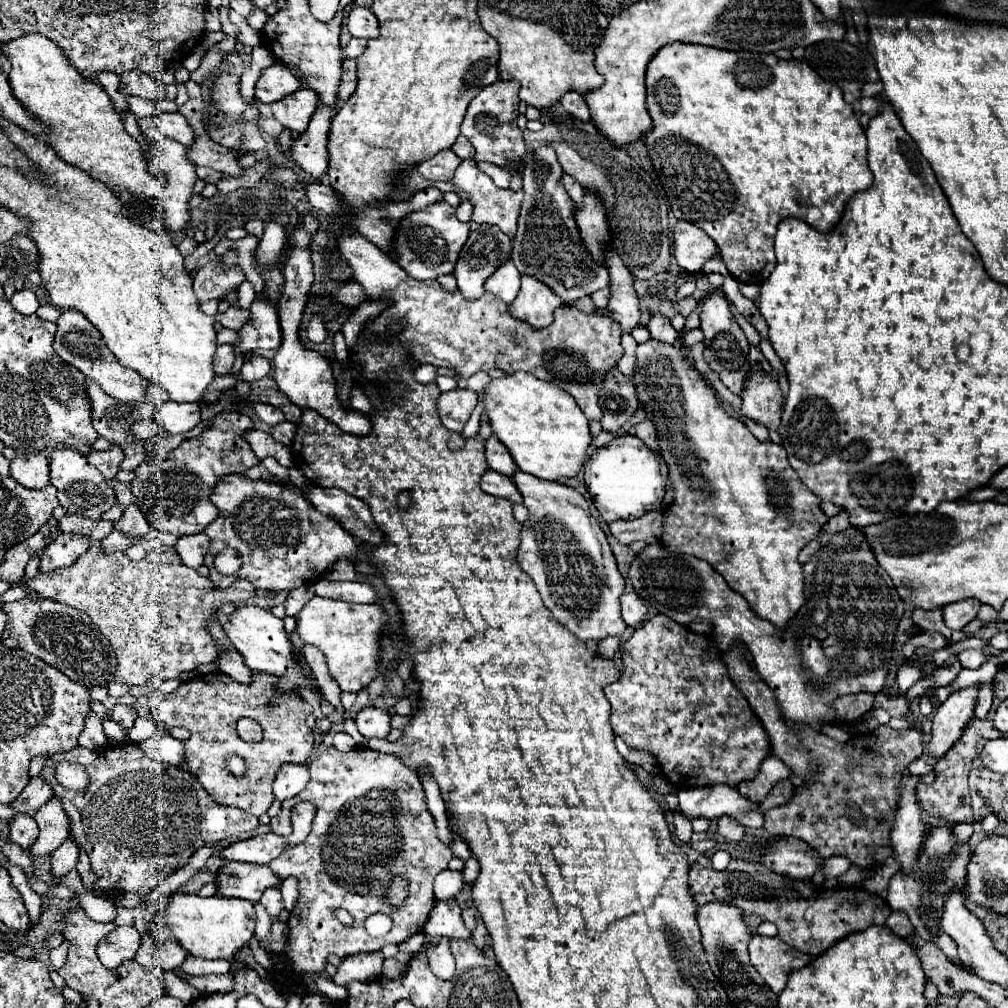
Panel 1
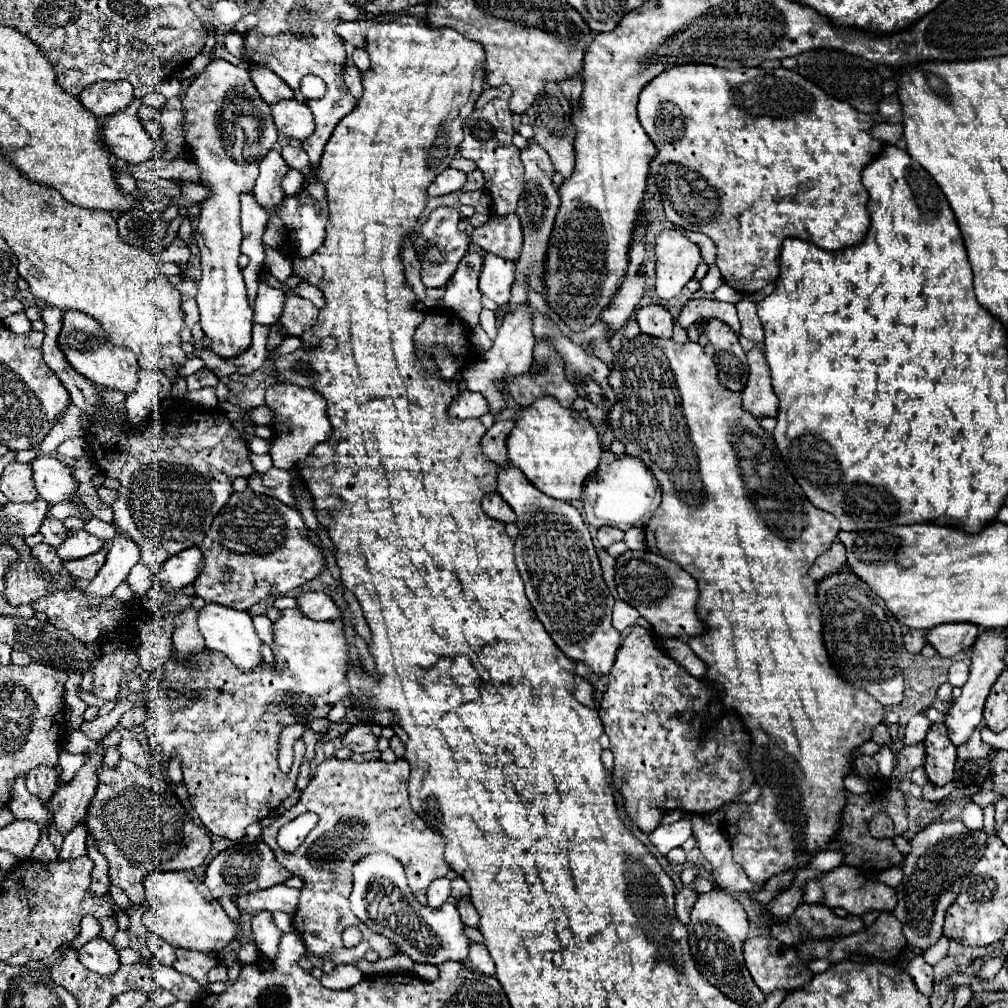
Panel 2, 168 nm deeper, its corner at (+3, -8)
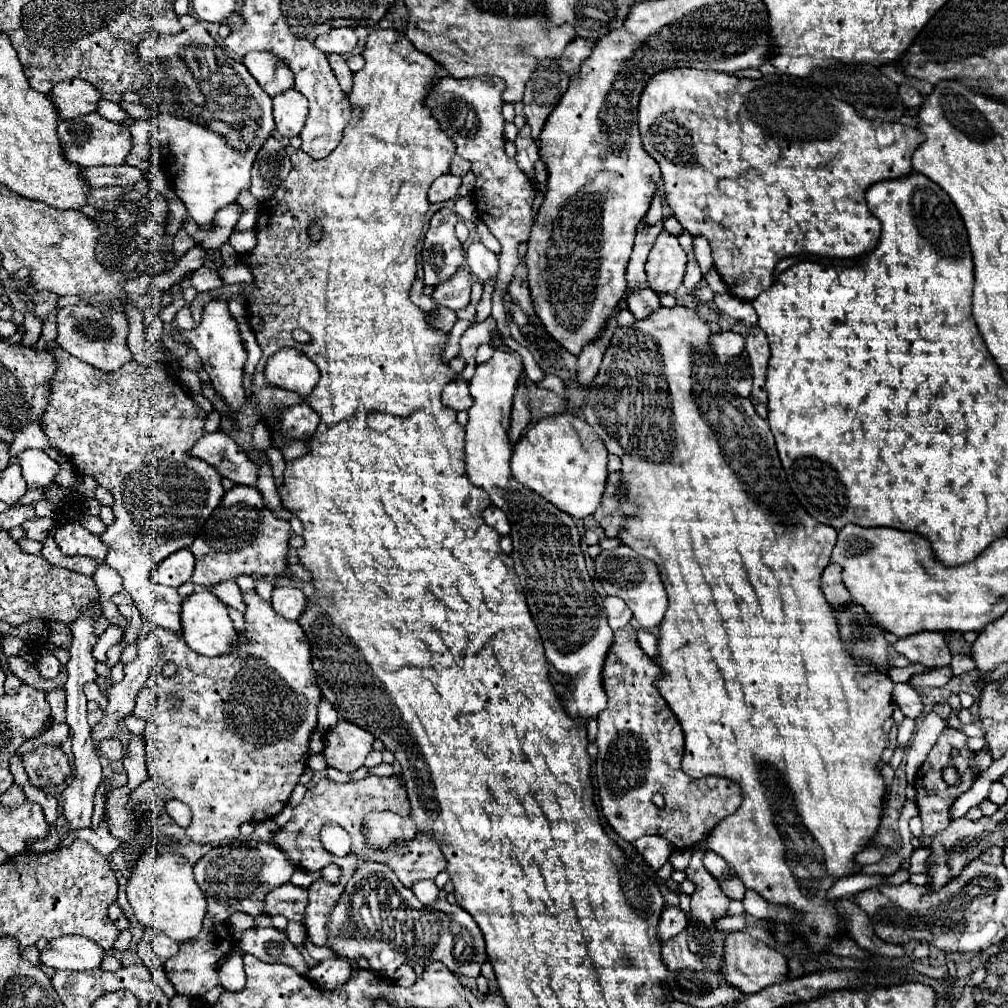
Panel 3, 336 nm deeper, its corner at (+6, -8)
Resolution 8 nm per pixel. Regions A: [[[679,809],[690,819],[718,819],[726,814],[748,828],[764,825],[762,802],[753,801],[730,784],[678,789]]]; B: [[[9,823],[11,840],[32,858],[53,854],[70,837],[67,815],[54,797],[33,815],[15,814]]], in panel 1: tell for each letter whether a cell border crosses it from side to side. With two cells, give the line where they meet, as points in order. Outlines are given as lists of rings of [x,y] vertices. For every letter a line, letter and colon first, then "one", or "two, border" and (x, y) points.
A: one
B: two, border (32, 815), (31, 817), (37, 824), (38, 832), (34, 840), (25, 849)

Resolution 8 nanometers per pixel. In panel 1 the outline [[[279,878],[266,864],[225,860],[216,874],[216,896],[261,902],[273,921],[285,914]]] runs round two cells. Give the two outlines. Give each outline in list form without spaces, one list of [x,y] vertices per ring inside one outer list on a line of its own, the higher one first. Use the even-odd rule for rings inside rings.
[[[225,860],[223,866],[216,874],[214,884],[217,886],[216,896],[225,898],[237,898],[251,903],[258,902],[261,895],[268,887],[280,887],[281,881],[275,877],[271,868],[266,864],[252,862],[236,862]]]
[[[268,887],[265,889],[258,902],[263,904],[273,921],[281,920],[282,916],[279,916],[281,912],[285,914],[285,903],[281,895],[280,887]]]

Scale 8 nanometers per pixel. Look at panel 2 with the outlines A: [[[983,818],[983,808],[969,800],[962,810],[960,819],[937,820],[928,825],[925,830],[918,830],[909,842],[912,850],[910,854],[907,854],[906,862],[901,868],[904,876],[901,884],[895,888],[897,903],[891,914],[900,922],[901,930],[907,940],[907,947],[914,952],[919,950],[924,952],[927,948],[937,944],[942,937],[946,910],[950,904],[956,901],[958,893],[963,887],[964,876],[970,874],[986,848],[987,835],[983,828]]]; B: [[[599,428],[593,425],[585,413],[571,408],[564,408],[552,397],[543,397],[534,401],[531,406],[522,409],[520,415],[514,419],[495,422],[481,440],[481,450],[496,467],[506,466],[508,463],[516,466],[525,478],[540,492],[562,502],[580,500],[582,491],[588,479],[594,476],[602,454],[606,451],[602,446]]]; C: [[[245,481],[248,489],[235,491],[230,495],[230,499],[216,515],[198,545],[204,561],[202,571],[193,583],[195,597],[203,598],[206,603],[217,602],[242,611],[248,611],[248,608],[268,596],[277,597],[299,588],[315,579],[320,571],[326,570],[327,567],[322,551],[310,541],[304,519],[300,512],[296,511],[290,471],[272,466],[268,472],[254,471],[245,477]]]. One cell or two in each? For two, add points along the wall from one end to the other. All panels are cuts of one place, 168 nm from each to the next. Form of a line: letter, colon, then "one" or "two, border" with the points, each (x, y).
A: two, border (960, 819), (971, 829), (982, 829)
B: two, border (515, 420), (515, 425), (506, 438), (509, 462)
C: two, border (248, 489), (276, 497), (294, 507)

